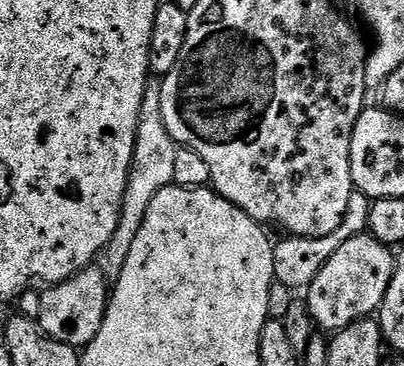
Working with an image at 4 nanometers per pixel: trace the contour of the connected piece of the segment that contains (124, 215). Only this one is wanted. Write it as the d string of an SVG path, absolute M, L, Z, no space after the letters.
M150 78L145 84L143 106L139 112L139 130L135 140L133 166L129 171L129 182L125 191L119 226L115 230L109 247L99 258L99 267L110 285L117 284L123 274L123 266L127 266L127 254L131 254L131 246L139 234L139 226L143 226L143 218L147 218L147 210L151 210L151 202L155 202L155 194L159 190L170 187L175 178L175 154L178 145L171 138L171 130L167 130L167 122L163 122L163 86L161 80Z

